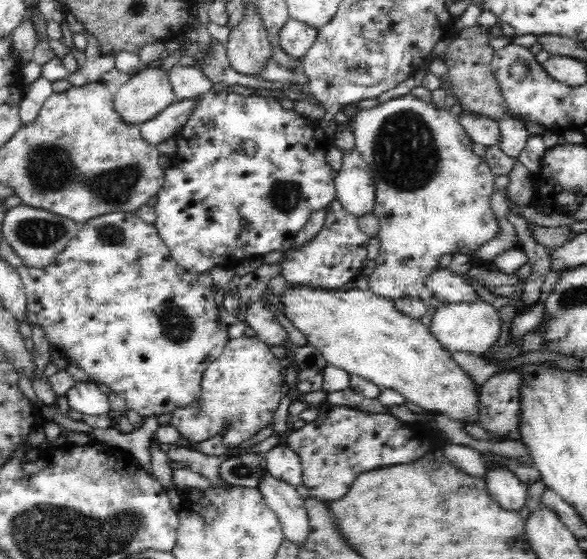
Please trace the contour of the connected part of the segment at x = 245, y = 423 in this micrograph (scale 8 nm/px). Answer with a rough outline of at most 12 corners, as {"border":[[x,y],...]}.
{"border":[[230,339],[175,408],[183,440],[237,448],[271,426],[280,353]]}

